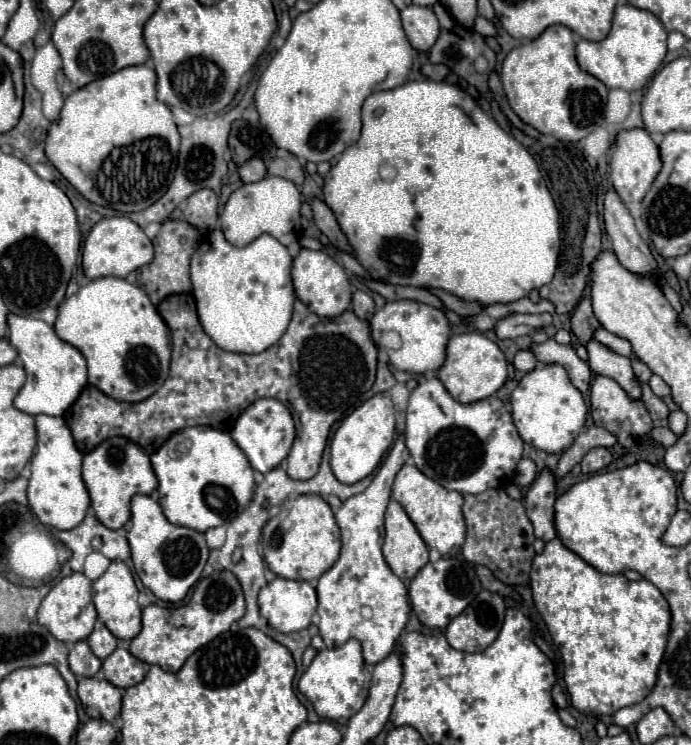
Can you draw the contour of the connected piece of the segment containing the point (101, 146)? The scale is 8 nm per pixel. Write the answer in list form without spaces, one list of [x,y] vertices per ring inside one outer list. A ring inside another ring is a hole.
[[[147,65],[125,67],[71,93],[59,117],[51,123],[45,155],[87,201],[119,213],[131,213],[151,207],[151,203],[165,195],[177,167],[179,131],[169,107],[155,97],[155,81],[155,71]]]

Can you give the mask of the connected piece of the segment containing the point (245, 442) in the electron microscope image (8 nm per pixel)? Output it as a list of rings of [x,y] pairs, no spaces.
[[[261,397],[255,403],[251,403],[235,421],[233,429],[231,429],[231,437],[233,441],[241,447],[241,451],[247,455],[251,467],[255,471],[267,473],[271,469],[275,469],[289,453],[293,439],[295,439],[295,425],[293,425],[293,417],[289,413],[289,409],[279,401],[279,399],[271,399],[271,397]]]

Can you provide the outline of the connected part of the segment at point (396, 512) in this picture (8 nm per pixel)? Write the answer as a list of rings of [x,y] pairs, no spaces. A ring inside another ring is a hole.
[[[391,501],[385,511],[385,541],[383,557],[391,571],[401,579],[409,581],[429,561],[429,547],[415,529],[405,509]]]

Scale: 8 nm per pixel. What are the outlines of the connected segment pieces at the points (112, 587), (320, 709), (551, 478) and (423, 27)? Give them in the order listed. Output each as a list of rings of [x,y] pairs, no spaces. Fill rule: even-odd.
[[[111,561],[109,569],[93,583],[93,603],[97,607],[99,619],[105,623],[105,627],[117,639],[131,641],[141,631],[142,608],[137,603],[137,595],[139,595],[139,591],[135,587],[133,575],[131,575],[129,567],[125,563],[121,563],[121,561]]]
[[[349,639],[341,647],[319,651],[309,669],[301,675],[297,687],[313,703],[319,717],[337,721],[355,715],[359,711],[359,705],[365,703],[365,661],[361,643],[357,639]]]
[[[545,467],[535,483],[529,487],[525,495],[525,509],[527,517],[535,527],[535,535],[545,543],[551,541],[555,531],[555,499],[557,499],[557,477],[553,469]]]
[[[411,3],[401,11],[401,19],[409,43],[417,51],[429,51],[439,37],[439,23],[433,9]]]

